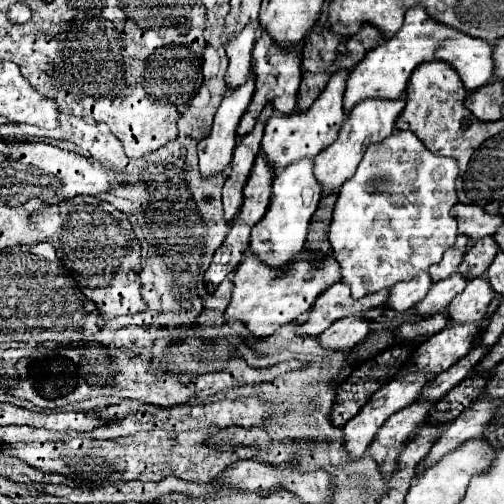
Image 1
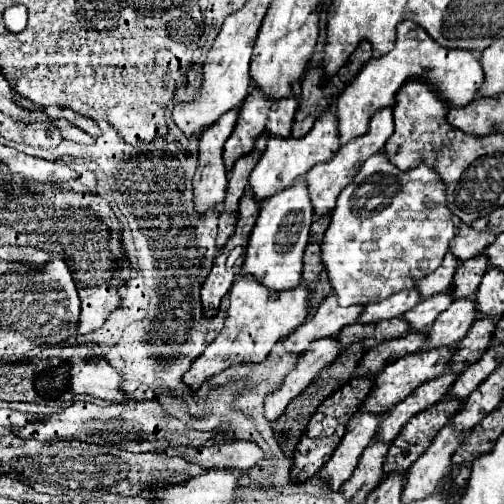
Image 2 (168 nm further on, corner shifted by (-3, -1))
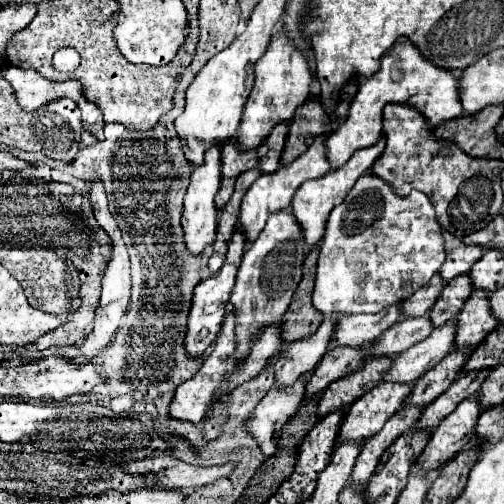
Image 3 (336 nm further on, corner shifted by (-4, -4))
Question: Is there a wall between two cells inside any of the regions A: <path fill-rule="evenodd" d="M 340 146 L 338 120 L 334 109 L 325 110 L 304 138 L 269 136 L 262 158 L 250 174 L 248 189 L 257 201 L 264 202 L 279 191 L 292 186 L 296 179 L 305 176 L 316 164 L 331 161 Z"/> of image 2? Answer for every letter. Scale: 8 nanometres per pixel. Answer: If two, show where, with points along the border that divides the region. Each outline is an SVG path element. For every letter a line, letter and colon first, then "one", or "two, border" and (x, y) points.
A: one

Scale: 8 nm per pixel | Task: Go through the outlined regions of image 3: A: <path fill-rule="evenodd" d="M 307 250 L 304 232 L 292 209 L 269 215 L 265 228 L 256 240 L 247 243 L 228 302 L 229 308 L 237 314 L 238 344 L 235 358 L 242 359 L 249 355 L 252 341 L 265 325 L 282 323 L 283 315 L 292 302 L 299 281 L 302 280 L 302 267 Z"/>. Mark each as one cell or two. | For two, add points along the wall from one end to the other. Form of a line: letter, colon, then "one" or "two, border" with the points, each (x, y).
A: one

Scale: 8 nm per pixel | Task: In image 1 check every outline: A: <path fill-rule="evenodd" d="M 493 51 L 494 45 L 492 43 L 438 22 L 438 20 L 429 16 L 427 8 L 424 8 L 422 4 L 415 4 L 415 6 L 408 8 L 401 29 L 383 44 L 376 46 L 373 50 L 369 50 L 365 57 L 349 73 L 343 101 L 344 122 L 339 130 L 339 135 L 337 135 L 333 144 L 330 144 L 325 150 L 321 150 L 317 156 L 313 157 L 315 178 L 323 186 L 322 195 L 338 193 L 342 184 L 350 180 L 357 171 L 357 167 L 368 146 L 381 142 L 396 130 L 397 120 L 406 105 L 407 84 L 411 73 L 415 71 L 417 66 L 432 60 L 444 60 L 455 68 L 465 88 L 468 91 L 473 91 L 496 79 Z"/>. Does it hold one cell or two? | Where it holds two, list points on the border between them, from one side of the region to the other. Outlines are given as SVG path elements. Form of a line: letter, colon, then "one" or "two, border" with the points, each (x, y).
A: two, border (404, 96), (394, 99), (378, 97), (361, 99), (345, 114)

